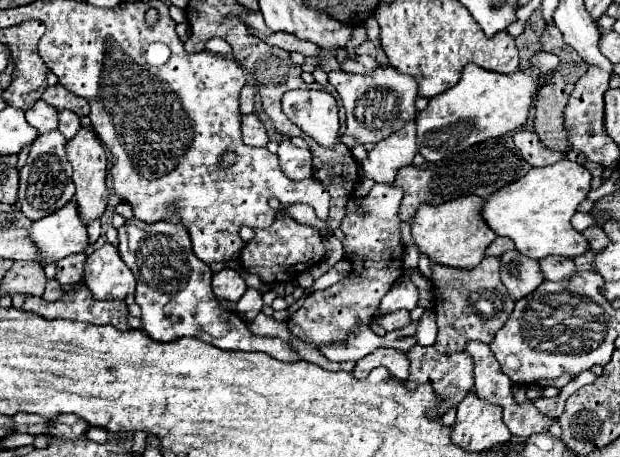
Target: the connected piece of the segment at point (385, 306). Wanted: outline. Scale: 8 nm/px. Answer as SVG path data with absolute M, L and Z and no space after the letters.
M405 276L401 280L397 280L397 284L393 284L393 288L389 290L389 294L381 300L381 308L378 314L381 316L395 310L413 310L417 306L417 288L415 284Z

